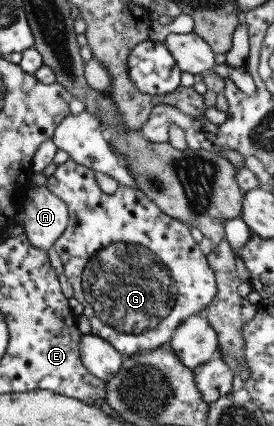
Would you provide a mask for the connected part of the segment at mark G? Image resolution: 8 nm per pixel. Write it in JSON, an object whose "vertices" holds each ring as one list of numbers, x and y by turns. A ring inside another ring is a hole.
{"vertices":[[70,158,56,166,54,172,46,177,44,187,50,190,55,197,58,197,66,205,68,224,62,231,62,234,54,241,53,247,62,263,62,274,66,277,72,288,72,298,76,299,82,305,82,315,90,323,90,335,102,338,102,340,110,344,111,348,115,349,115,352,122,354,122,356,133,356,136,352,141,352,141,350,153,350,158,345,168,343,176,328,190,316,204,316,204,310,211,304,216,294,216,283,212,269,207,263,208,257,202,254,198,249,198,243,190,237,188,224,170,218,166,213,160,211,160,208,136,187,128,188,128,186,117,184,114,193,106,194,102,192,96,184,94,171,74,162]]}

